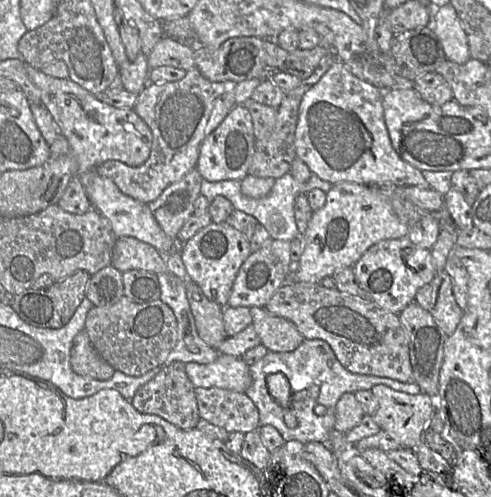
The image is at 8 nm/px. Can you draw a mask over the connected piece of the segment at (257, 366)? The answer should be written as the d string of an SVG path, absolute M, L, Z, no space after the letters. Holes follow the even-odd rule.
M321 339L304 341L293 351L268 353L258 362L250 366L252 383L246 390L246 395L251 398L259 410L260 427L272 425L282 435L285 442L298 440L303 444L309 442L327 443L335 425L335 408L341 396L345 393L355 393L359 390L370 390L377 384L384 384L396 391L407 394L419 394L420 387L415 383L401 382L390 378L356 374L348 371L337 359L330 345ZM281 372L288 381L291 396L302 394L302 411L284 411L278 401L270 393L267 385L269 374ZM292 413L297 419L295 428L288 427L284 416Z

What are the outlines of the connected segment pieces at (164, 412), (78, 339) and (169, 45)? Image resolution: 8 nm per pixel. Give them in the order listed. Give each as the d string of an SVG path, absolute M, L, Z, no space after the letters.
M175 361L162 368L137 390L131 403L140 413L157 415L183 430L196 428L200 421L195 387L185 372L183 362Z
M84 329L73 340L70 364L75 373L97 380L110 379L115 372L94 349Z
M163 36L149 54L148 66L150 69L171 66L188 71L195 67L194 48L187 42Z

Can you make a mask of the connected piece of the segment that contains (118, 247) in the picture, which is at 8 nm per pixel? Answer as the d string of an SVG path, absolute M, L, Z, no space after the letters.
M133 237L117 238L111 265L121 273L129 270L142 270L155 274L168 271L165 256L153 246Z

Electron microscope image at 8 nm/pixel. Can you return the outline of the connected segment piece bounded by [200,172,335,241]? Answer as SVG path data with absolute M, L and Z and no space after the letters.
M288 172L275 180L269 194L262 198L250 198L241 191L240 180L223 180L209 182L203 179L200 194L205 196L210 202L217 196L224 196L231 201L235 210L243 211L253 217L263 225L274 240L292 241L298 237L298 227L295 221L295 200L300 194L307 194L315 188L328 192L335 184L327 182L312 173L309 180L304 183L298 182L294 176Z

